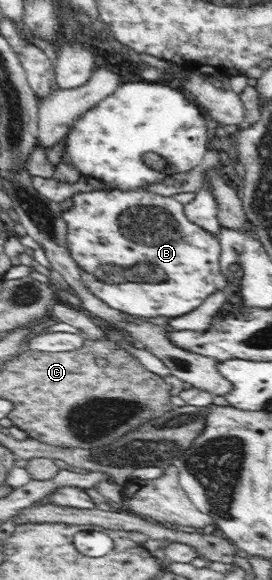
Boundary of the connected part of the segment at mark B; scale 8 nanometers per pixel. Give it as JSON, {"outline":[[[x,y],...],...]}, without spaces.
{"outline":[[[110,188],[109,190],[93,190],[93,192],[81,192],[71,196],[73,200],[73,208],[63,212],[63,220],[65,220],[68,230],[67,242],[71,258],[77,263],[80,270],[80,277],[83,284],[97,297],[103,300],[115,310],[120,310],[132,316],[168,316],[170,318],[187,314],[201,306],[206,298],[209,298],[215,291],[229,289],[230,292],[234,286],[227,280],[227,277],[220,273],[219,257],[221,254],[220,242],[217,236],[212,236],[210,232],[203,230],[197,224],[187,220],[184,212],[184,205],[175,200],[173,197],[161,196],[147,190],[130,190],[123,191]]]}

